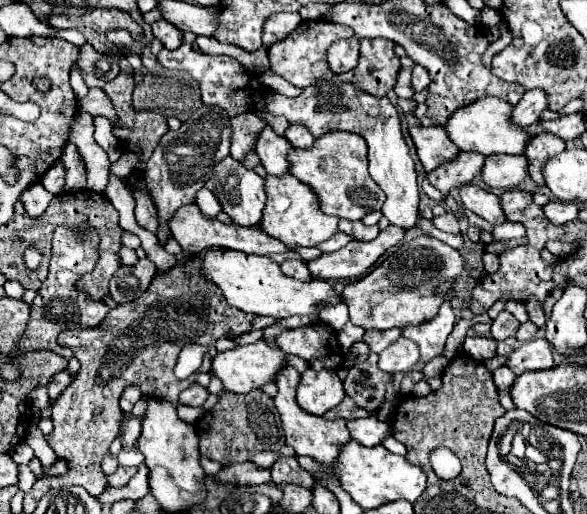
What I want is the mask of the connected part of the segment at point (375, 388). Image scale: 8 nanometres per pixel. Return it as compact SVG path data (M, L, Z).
M371 353L365 363L359 363L353 369L349 369L343 387L347 397L351 397L359 407L373 415L383 403L387 381L389 373L377 367L377 355Z

